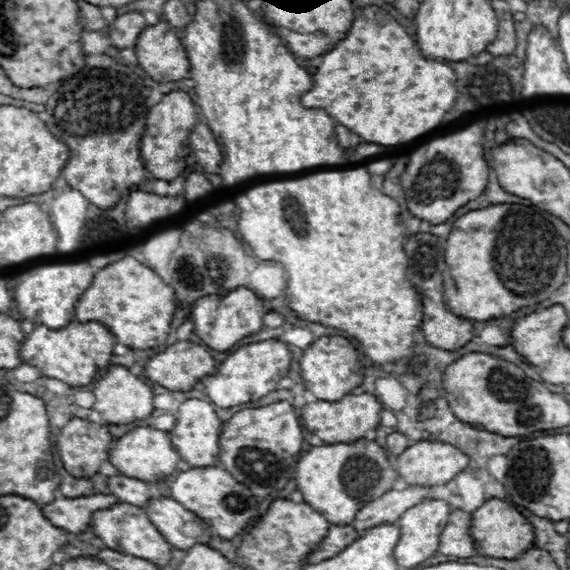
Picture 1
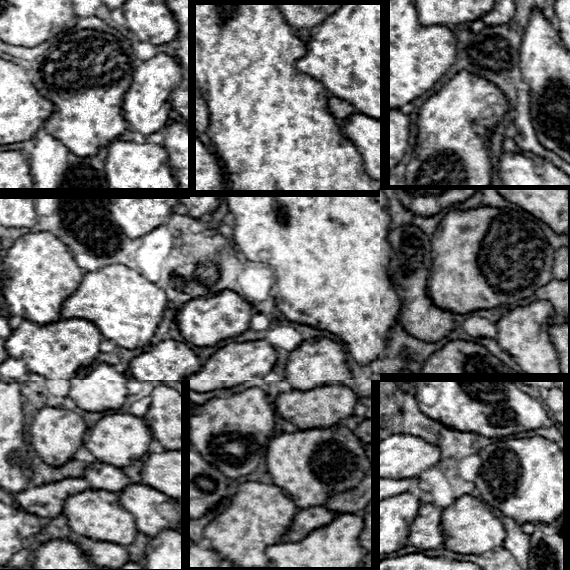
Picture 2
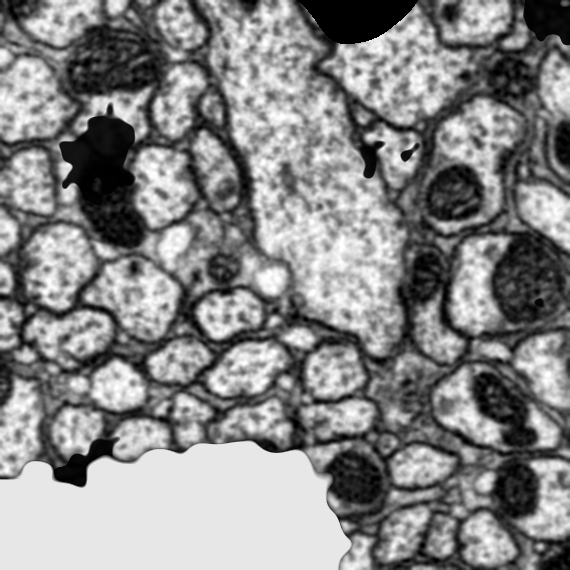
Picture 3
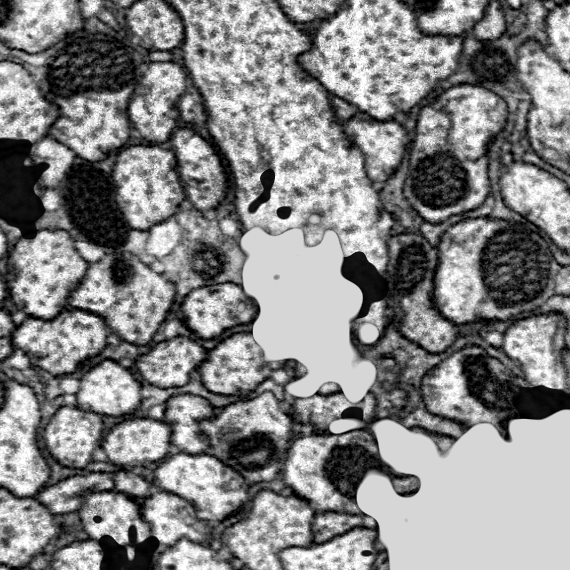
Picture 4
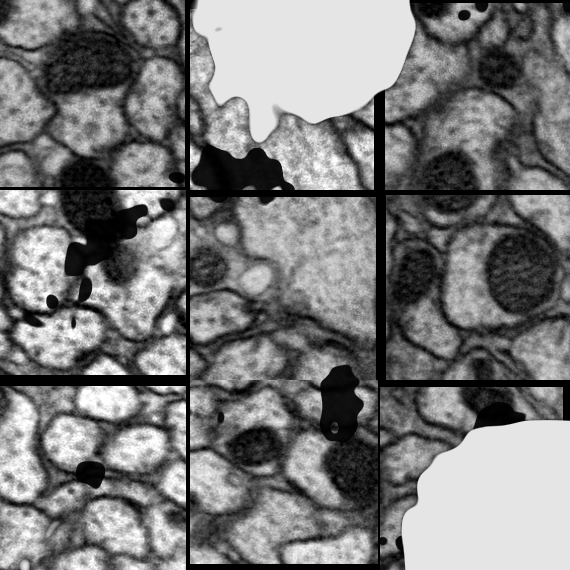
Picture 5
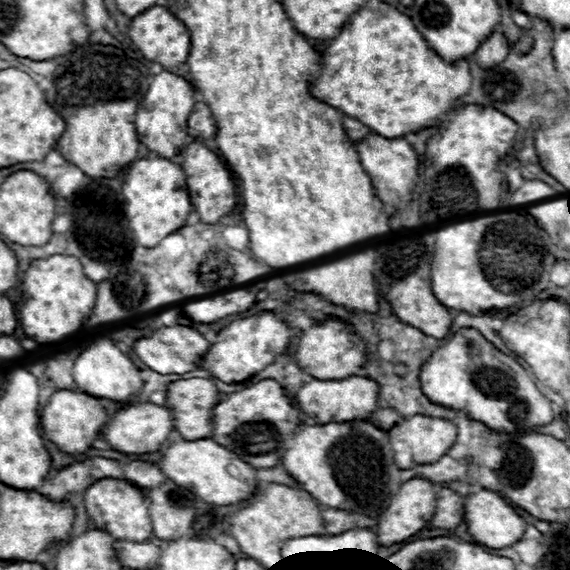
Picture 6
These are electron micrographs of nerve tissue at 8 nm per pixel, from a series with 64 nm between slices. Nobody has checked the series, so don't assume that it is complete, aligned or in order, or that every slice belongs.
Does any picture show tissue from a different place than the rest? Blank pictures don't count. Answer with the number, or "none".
none

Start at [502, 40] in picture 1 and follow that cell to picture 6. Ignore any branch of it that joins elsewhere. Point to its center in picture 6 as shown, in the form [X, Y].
[493, 51]

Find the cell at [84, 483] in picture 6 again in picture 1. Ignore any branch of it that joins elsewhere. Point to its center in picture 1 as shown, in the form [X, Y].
[74, 515]

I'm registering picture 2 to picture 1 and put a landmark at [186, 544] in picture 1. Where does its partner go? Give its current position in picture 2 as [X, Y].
[151, 525]

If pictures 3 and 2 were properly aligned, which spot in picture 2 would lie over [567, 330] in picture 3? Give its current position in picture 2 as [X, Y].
[553, 304]

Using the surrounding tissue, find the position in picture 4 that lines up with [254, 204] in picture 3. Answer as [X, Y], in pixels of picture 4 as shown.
[236, 199]

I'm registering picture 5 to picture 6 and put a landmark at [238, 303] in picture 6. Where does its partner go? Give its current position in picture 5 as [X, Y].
[238, 323]

